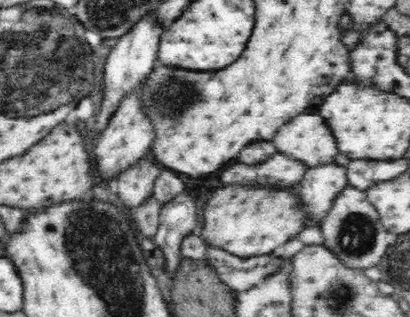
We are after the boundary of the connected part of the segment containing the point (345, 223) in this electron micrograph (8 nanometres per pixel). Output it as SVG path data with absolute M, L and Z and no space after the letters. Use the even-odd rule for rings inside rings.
M346 184L344 190L338 192L338 196L332 200L330 210L322 216L318 226L323 232L323 245L328 246L334 254L337 254L346 266L362 268L373 267L384 256L384 250L388 248L392 236L382 224L379 212L367 199L364 190L358 190L351 184Z

